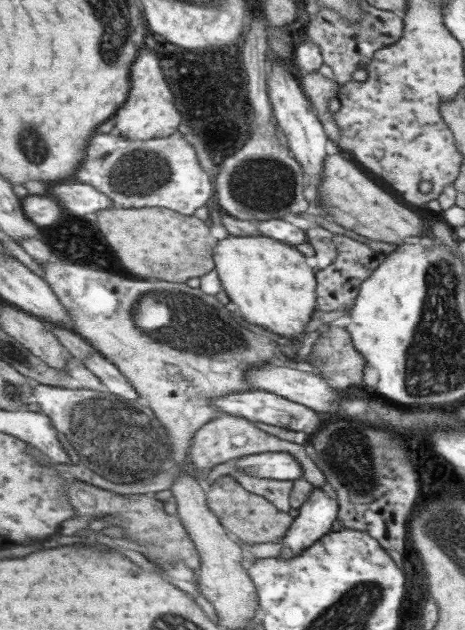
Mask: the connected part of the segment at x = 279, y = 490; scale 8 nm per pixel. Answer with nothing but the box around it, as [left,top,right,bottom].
[230,470,292,512]

